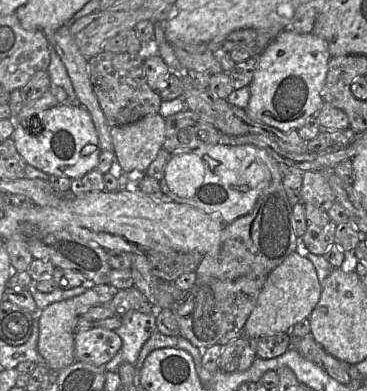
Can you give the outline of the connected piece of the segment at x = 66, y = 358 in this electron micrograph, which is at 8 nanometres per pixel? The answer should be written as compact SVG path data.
M109 284L95 285L89 287L84 293L78 296L51 303L42 311L38 312L39 336L37 350L44 359L45 364L51 370L59 372L62 368L76 361L73 334L76 319L96 304L109 303L117 291L118 289Z

